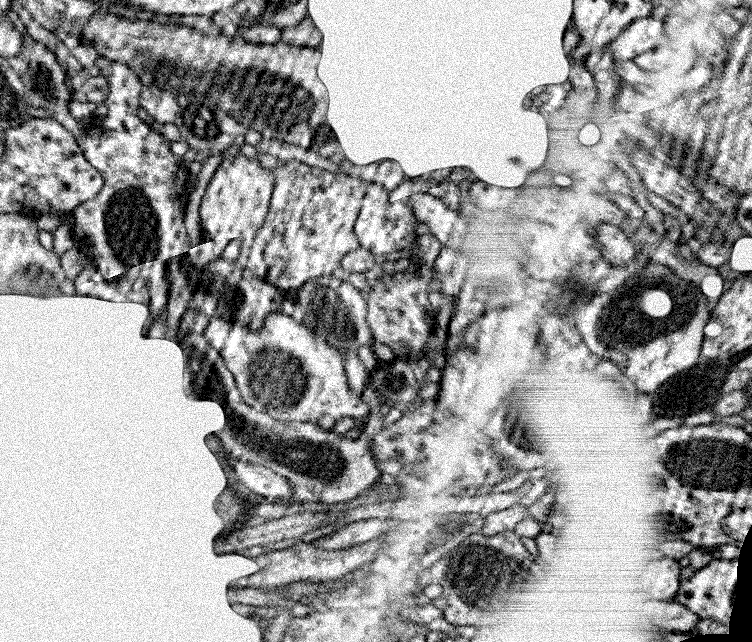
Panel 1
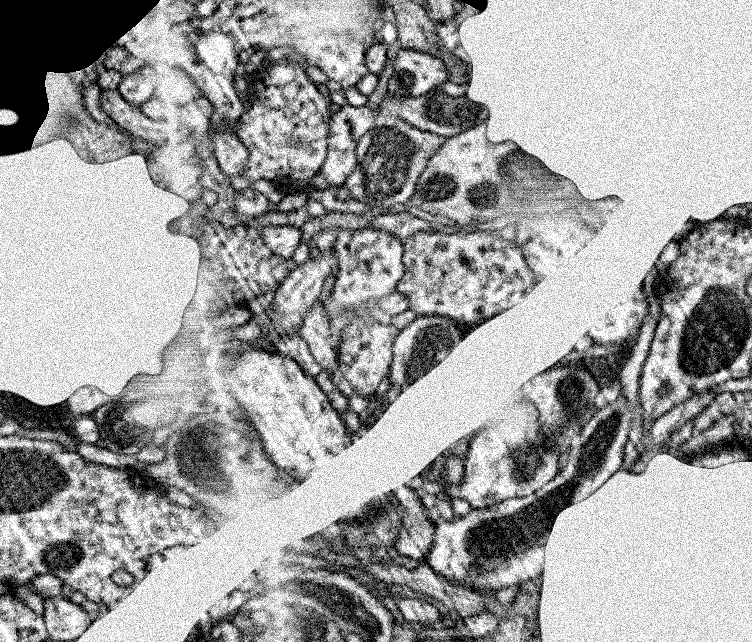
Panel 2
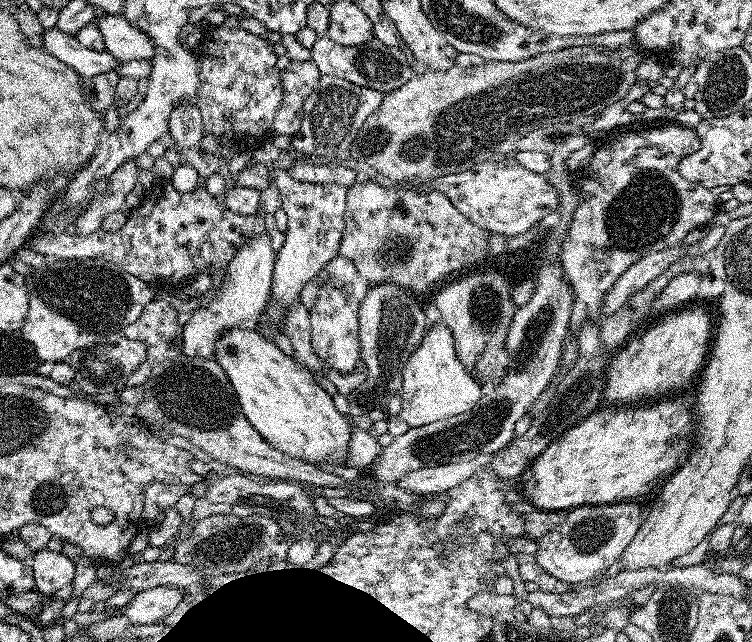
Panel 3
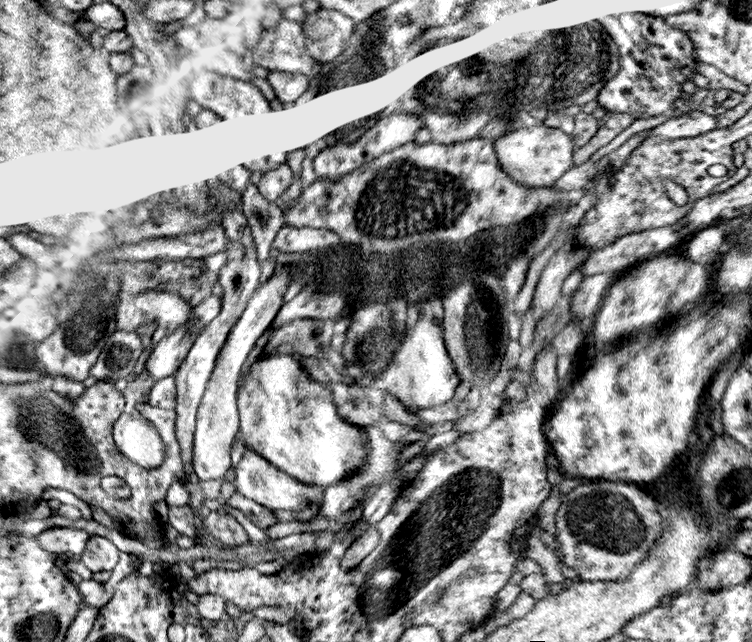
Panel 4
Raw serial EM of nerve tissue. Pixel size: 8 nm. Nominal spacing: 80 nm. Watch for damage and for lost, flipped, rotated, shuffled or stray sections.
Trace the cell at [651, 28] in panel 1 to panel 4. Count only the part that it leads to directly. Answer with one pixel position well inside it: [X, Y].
[163, 7]

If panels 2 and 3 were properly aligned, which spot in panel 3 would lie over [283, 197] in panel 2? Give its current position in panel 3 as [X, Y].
[237, 152]

